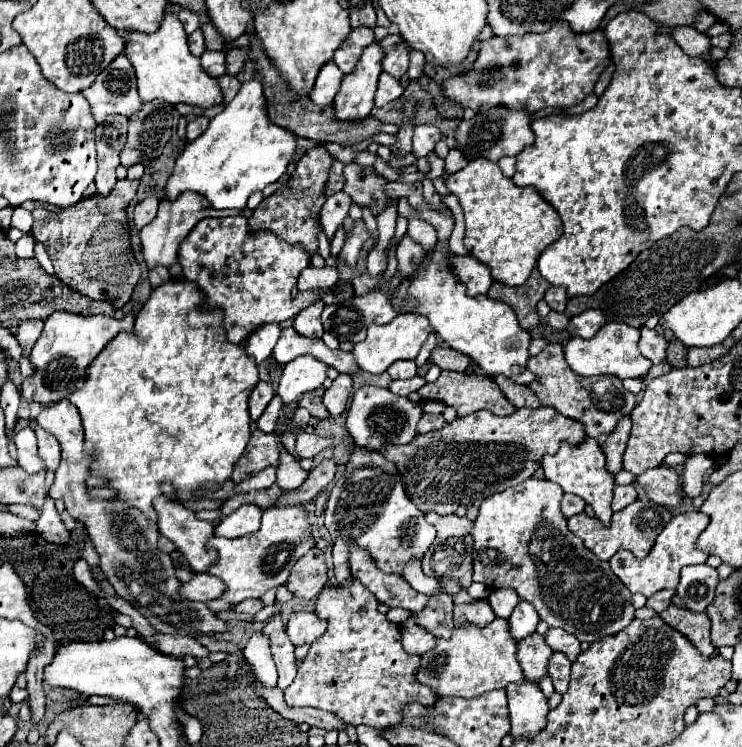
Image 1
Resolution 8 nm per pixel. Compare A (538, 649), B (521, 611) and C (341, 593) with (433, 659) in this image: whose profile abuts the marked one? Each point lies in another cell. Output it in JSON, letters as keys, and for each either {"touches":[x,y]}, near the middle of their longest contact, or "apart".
{"A":{"touches":[519,662]},"B":{"touches":[510,631]},"C":{"touches":[424,683]}}

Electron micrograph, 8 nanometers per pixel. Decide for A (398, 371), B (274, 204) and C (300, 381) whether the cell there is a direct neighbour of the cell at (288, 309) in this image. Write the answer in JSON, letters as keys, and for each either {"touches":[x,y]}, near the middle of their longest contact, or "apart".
{"A":"apart","B":{"touches":[278,236]},"C":"apart"}

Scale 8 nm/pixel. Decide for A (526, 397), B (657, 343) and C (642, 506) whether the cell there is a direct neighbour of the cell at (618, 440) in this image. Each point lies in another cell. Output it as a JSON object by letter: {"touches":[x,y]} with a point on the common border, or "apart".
{"A":"apart","B":"apart","C":"apart"}

